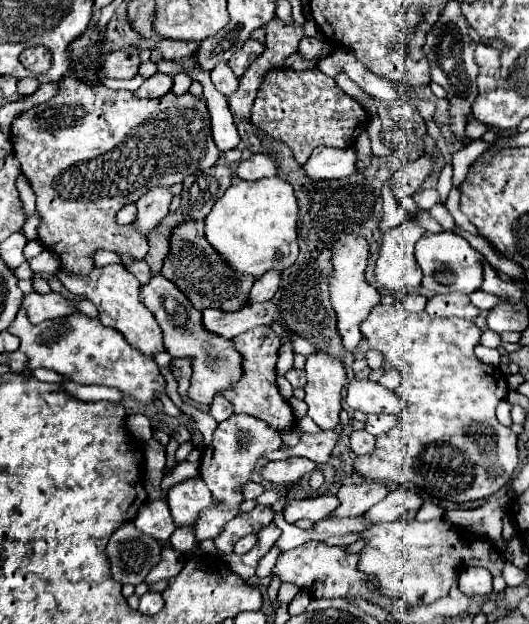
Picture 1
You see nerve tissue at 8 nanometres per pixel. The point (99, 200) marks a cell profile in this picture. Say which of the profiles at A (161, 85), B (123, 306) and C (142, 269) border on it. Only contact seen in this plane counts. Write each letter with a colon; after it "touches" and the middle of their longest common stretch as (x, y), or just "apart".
A: touches (152, 97)
B: touches (76, 273)
C: touches (132, 256)

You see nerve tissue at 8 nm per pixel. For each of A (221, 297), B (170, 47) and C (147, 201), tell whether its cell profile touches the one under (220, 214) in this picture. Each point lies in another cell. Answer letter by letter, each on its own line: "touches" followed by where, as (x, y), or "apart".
A: touches (221, 256)
B: apart
C: apart

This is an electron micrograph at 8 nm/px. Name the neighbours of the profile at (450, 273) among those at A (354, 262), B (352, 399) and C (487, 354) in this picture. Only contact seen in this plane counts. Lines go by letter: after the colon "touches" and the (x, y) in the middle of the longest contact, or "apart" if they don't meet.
A: apart
B: apart
C: apart

